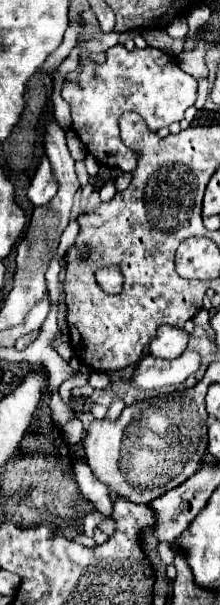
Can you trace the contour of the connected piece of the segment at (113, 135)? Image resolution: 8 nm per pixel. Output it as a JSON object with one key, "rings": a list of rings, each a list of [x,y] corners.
{"rings":[[[125,47],[107,49],[107,59],[99,65],[83,65],[77,79],[65,79],[61,97],[71,107],[73,131],[81,137],[81,143],[99,163],[109,163],[121,167],[123,171],[133,171],[137,167],[139,155],[129,149],[119,135],[119,119],[127,111],[137,111],[147,127],[169,127],[173,121],[181,121],[187,107],[195,103],[197,79],[181,71],[177,59],[169,53],[145,47],[127,51]]]}

